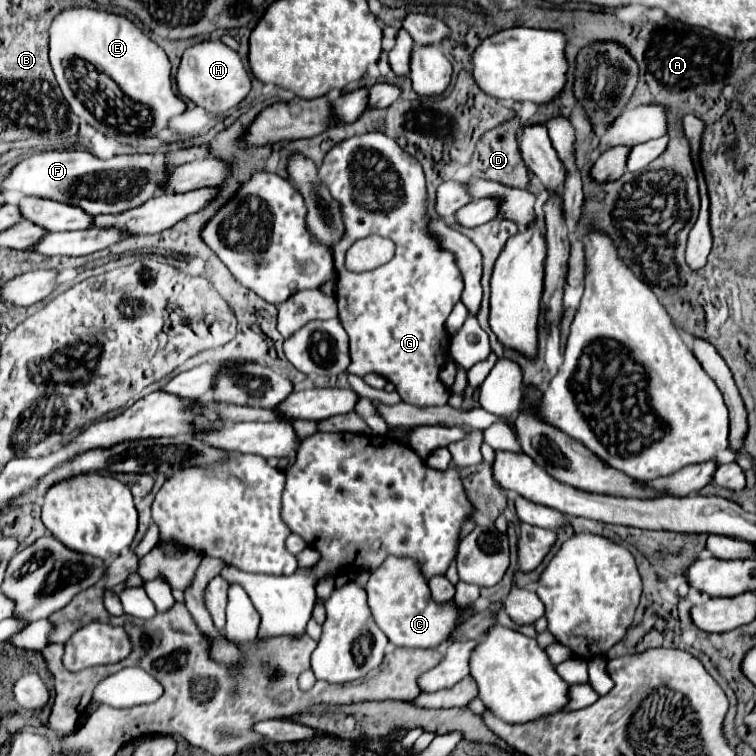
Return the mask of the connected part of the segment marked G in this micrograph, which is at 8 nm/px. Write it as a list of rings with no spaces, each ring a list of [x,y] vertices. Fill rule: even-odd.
[[[363,133],[351,139],[345,139],[329,149],[319,167],[319,179],[329,189],[331,197],[341,207],[341,217],[345,225],[343,237],[333,243],[331,253],[335,259],[335,283],[337,283],[337,305],[339,305],[339,321],[351,339],[351,365],[349,373],[367,375],[379,373],[387,381],[397,387],[401,399],[409,405],[417,407],[433,407],[447,403],[451,391],[443,387],[439,379],[439,371],[445,363],[445,339],[449,347],[449,335],[445,337],[445,321],[461,299],[463,291],[463,273],[457,265],[457,259],[451,251],[441,247],[441,239],[429,229],[427,217],[427,187],[425,173],[421,163],[403,151],[391,137],[383,133]],[[369,235],[381,235],[395,243],[395,257],[381,265],[379,269],[353,273],[345,269],[345,253],[347,249]]]

